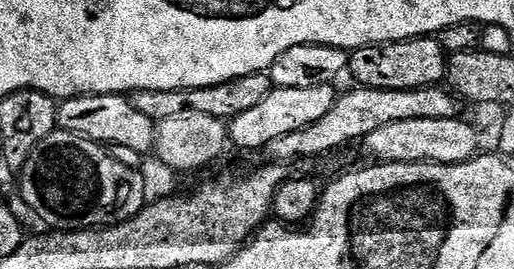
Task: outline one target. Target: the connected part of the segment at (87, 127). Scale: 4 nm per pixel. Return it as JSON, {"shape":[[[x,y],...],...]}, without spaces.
{"shape":[[[95,94],[74,96],[71,100],[60,101],[57,109],[57,127],[62,132],[74,132],[96,144],[106,146],[128,146],[149,154],[155,148],[155,121],[135,110],[132,99],[125,94]]]}

